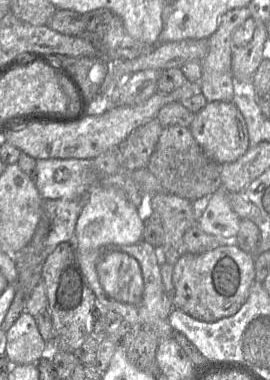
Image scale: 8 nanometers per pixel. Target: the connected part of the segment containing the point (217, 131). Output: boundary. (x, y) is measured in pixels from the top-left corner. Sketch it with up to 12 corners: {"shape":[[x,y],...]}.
{"shape":[[230,101],[208,102],[189,130],[219,164],[250,147]]}

